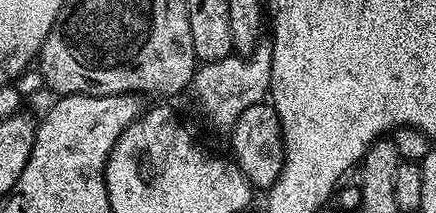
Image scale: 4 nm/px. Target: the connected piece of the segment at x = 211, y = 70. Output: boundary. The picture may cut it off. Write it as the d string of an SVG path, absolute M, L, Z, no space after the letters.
M262 41L248 57L234 53L219 61L201 63L193 73L191 91L197 94L197 103L201 106L206 121L217 127L225 127L224 129L232 128L243 109L262 102L269 95L272 56L272 46Z

